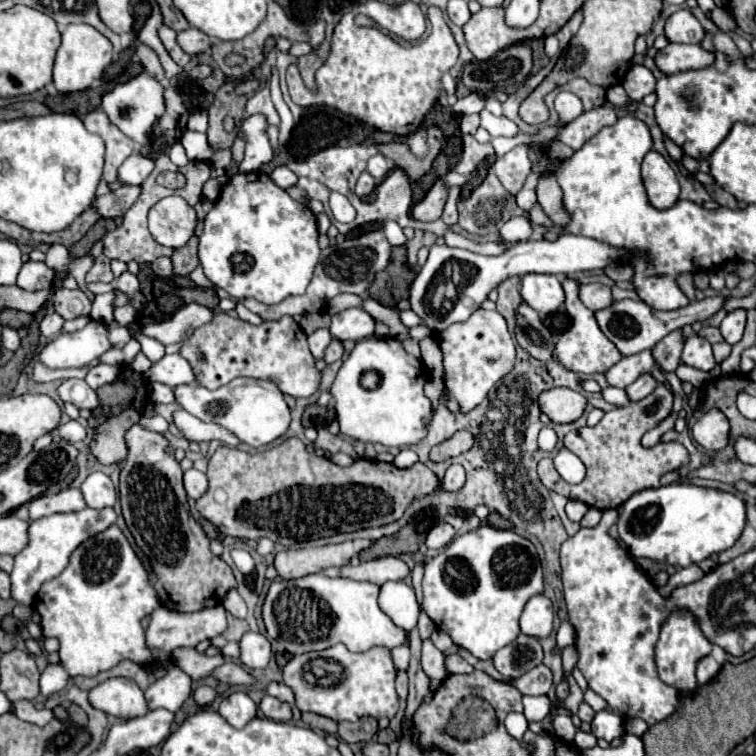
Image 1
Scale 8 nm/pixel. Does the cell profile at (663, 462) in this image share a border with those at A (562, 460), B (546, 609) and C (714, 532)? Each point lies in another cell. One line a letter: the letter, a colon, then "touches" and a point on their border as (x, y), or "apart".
A: touches (578, 458)
B: apart
C: touches (638, 491)

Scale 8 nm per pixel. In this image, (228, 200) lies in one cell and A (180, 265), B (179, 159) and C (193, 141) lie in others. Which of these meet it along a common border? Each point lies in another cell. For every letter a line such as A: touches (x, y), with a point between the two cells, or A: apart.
A: touches (197, 251)
B: apart
C: apart

